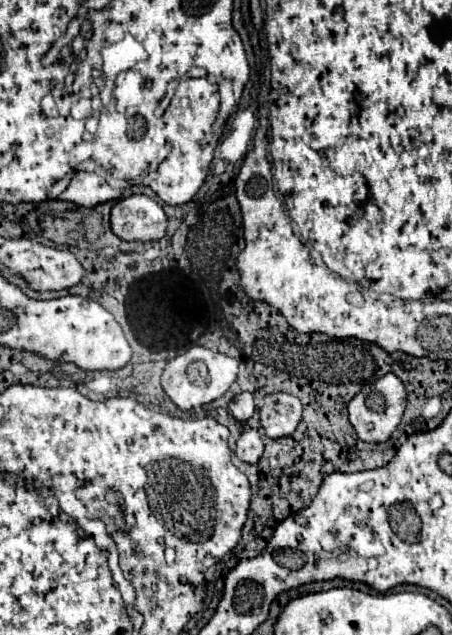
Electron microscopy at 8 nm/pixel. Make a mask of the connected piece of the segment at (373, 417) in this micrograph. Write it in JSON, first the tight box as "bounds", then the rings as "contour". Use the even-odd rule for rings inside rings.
{"bounds":[349,374,407,442],"contour":[[[385,374],[377,382],[365,386],[351,402],[349,402],[349,420],[363,442],[387,442],[395,428],[401,422],[401,416],[407,406],[407,392],[403,382],[395,374]]]}

